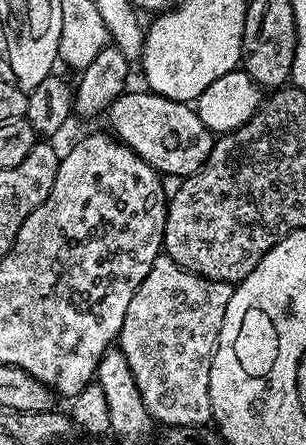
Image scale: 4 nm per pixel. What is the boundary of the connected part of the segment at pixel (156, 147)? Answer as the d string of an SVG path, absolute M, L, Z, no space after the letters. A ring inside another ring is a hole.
M149 89L141 90L127 90L125 95L112 101L104 119L110 122L109 130L114 138L130 147L162 175L185 177L199 171L212 153L215 132L208 130L204 121L200 121L197 110L191 104L165 99Z

